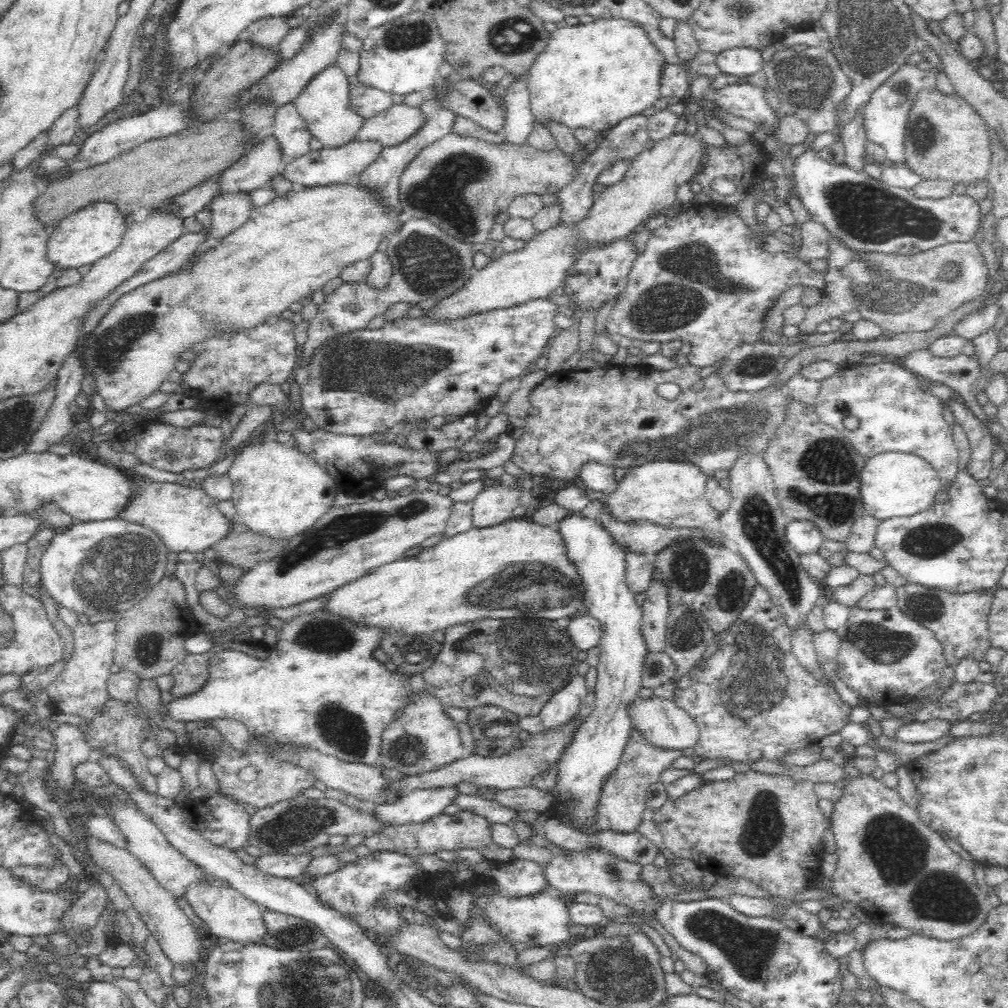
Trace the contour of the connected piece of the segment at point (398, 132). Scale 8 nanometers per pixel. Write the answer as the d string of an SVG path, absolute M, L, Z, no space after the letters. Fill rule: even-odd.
M407 101L392 103L385 111L365 119L354 139L376 139L384 147L398 146L418 134L428 124L426 120L428 115L422 107L412 106Z

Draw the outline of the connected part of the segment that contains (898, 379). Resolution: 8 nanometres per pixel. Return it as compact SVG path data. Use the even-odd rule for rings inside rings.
M899 361L840 368L833 375L820 381L815 411L822 422L838 429L860 454L868 458L886 451L918 454L938 471L942 485L950 484L958 472L958 449L953 441L952 429L942 416L944 402L931 393L924 392L924 388L920 386L922 380L920 376L906 370ZM848 416L858 418L858 426L854 430L844 426L844 420Z

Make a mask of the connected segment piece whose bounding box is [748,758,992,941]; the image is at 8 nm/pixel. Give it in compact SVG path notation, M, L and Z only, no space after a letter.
M762 758L748 763L748 768L758 774L785 776L796 782L846 782L845 788L841 789L842 796L834 805L831 819L838 860L830 879L838 897L866 910L866 914L872 920L885 927L900 926L910 930L912 934L947 941L974 932L986 920L992 904L988 901L986 893L978 886L973 866L960 854L951 850L939 832L935 832L924 820L921 820L918 809L904 802L896 788L889 788L872 774L849 776L842 765L836 766L830 759L820 759L810 766L794 766L780 760Z

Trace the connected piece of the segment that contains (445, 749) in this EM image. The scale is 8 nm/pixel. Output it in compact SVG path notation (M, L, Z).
M426 690L414 693L400 718L394 719L382 732L379 765L398 770L406 776L429 773L462 759L465 749L459 730L443 708L438 699Z

